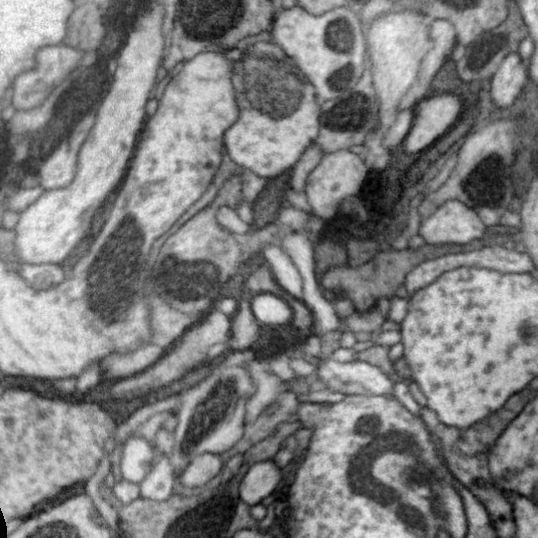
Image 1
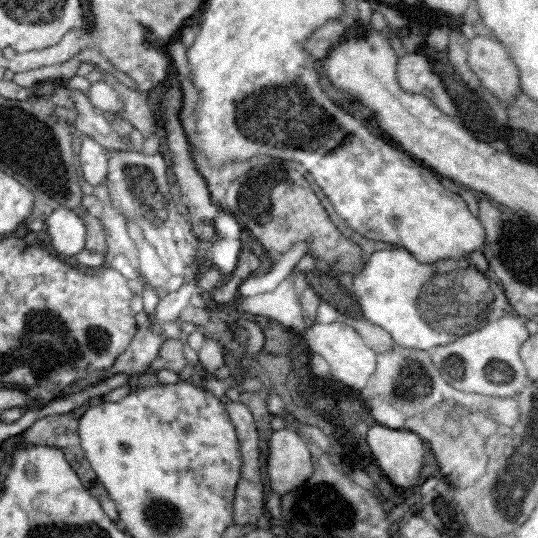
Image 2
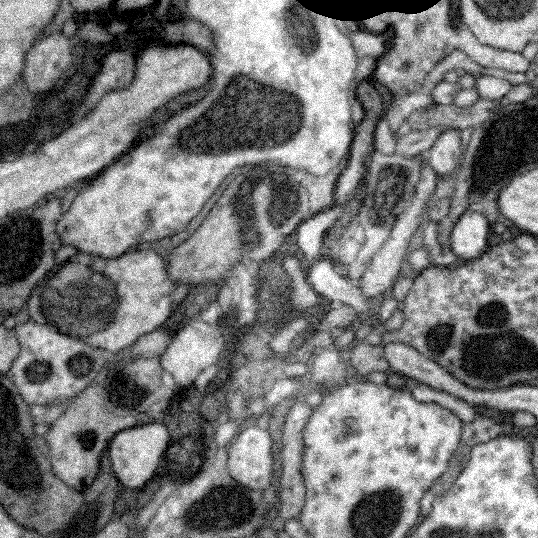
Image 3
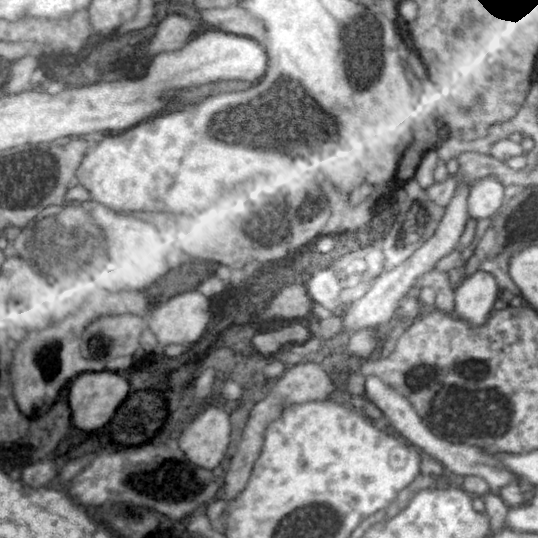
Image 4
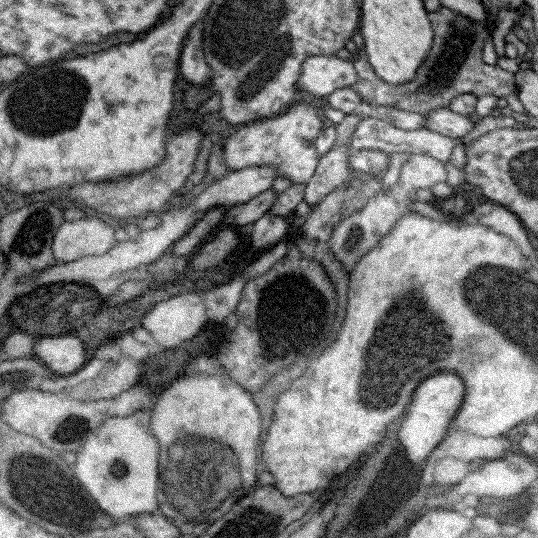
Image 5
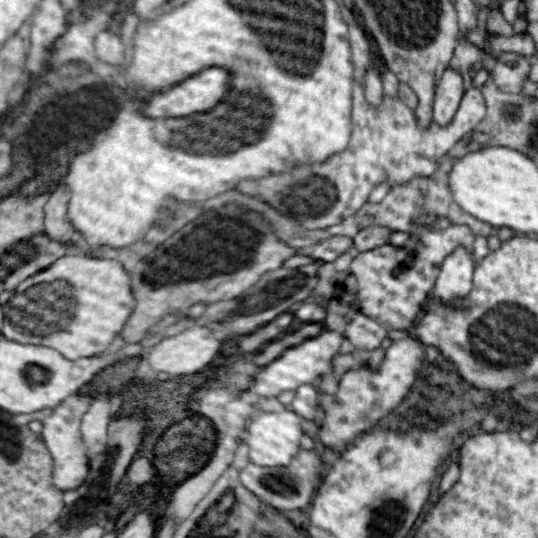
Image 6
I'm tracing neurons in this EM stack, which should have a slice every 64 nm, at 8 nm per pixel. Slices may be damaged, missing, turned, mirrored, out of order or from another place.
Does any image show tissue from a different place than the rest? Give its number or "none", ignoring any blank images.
none

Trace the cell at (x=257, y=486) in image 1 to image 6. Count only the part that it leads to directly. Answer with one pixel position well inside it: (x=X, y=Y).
(x=455, y=281)

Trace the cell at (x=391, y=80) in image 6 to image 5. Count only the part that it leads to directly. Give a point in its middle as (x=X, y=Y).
(x=454, y=175)

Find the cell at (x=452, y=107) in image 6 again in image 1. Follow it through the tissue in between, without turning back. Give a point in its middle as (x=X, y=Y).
(x=201, y=470)

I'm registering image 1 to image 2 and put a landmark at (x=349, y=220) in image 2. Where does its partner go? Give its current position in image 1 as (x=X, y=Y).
(x=204, y=184)

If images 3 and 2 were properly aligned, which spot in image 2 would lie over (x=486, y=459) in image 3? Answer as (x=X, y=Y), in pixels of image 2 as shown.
(x=51, y=459)

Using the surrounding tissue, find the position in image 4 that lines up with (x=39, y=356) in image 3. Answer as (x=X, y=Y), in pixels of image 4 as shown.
(x=16, y=290)

